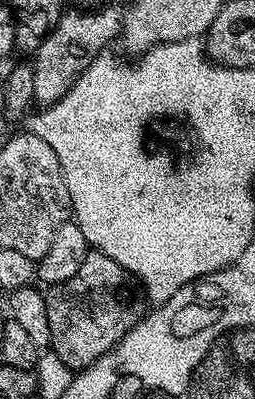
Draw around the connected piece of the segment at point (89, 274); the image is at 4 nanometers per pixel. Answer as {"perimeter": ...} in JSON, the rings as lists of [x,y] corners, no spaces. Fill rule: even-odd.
{"perimeter":[[[88,251],[81,270],[69,282],[46,289],[50,351],[67,368],[82,370],[109,354],[141,322],[149,304],[132,276],[103,252]],[[136,288],[136,289],[135,289]]]}

